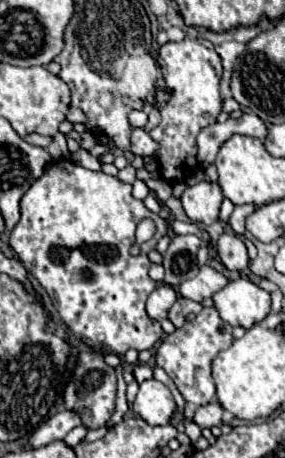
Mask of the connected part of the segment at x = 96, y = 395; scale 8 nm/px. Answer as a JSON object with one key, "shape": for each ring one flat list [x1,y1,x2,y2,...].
{"shape":[[97,351,81,353,81,361,77,363,73,377,63,393,63,403,67,409,77,411,83,419,83,425,89,429,97,429,107,423,111,413,115,411,115,393,117,393,117,373,103,361,103,355]]}

